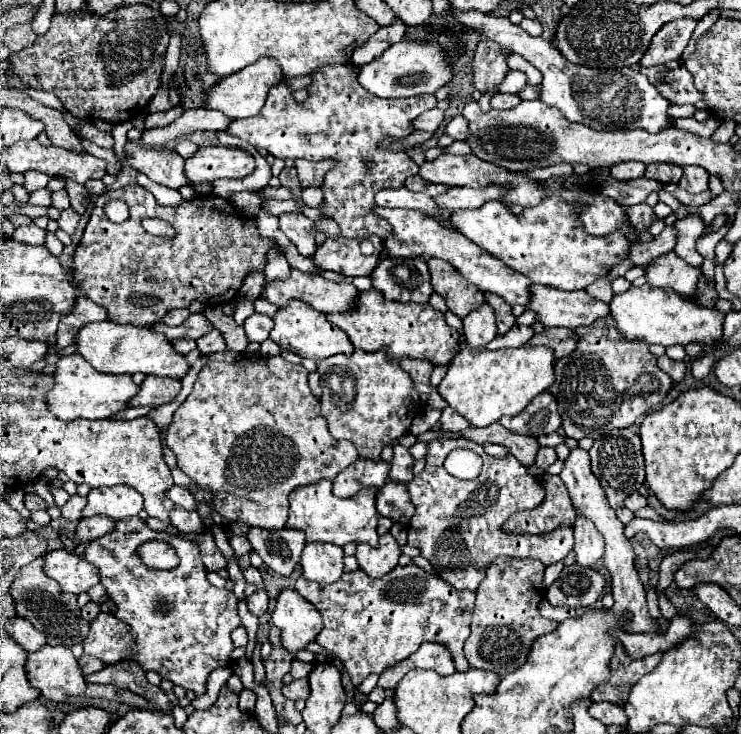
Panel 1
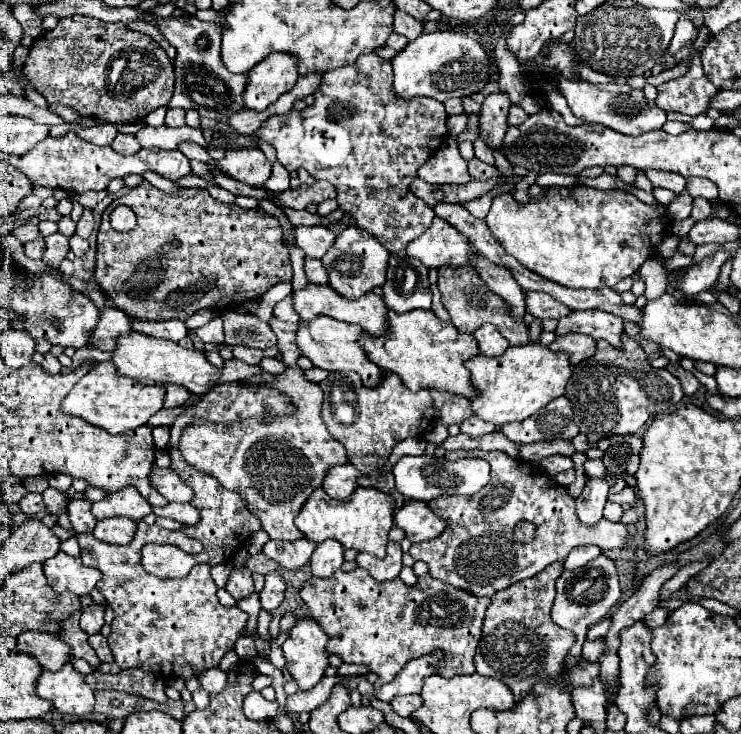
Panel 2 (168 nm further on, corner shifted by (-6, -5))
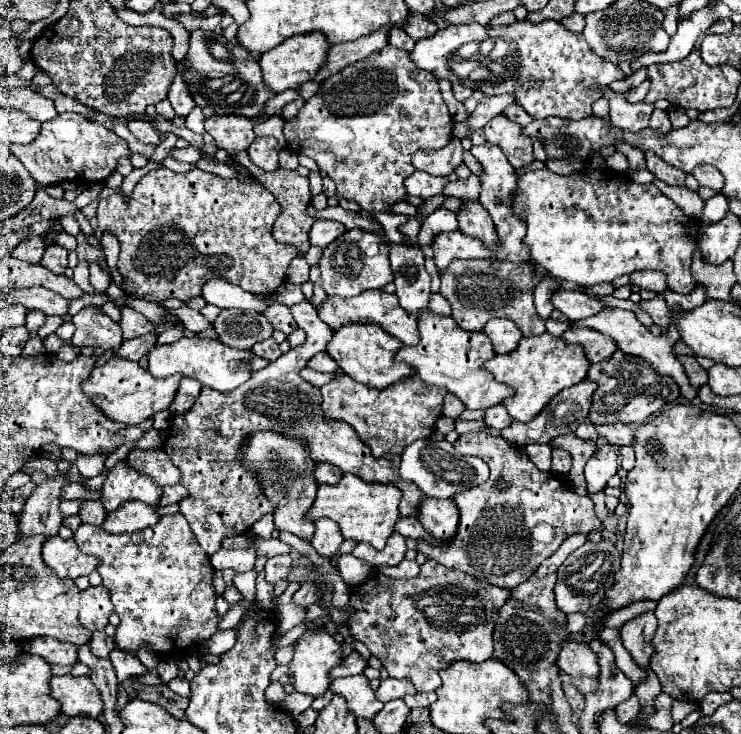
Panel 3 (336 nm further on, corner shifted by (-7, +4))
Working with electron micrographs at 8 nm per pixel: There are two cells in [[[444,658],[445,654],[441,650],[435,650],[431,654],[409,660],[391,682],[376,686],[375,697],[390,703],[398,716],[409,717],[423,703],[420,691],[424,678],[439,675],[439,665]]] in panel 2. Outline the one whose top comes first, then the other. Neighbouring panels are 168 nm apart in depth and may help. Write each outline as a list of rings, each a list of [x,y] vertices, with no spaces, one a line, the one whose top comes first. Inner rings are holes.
[[[435,650],[431,654],[409,660],[391,682],[376,686],[375,697],[390,703],[395,696],[420,695],[424,678],[439,675],[439,665],[444,658],[445,654],[441,650]]]
[[[400,695],[395,696],[390,702],[390,706],[398,716],[409,717],[416,709],[421,708],[423,703],[420,695]]]

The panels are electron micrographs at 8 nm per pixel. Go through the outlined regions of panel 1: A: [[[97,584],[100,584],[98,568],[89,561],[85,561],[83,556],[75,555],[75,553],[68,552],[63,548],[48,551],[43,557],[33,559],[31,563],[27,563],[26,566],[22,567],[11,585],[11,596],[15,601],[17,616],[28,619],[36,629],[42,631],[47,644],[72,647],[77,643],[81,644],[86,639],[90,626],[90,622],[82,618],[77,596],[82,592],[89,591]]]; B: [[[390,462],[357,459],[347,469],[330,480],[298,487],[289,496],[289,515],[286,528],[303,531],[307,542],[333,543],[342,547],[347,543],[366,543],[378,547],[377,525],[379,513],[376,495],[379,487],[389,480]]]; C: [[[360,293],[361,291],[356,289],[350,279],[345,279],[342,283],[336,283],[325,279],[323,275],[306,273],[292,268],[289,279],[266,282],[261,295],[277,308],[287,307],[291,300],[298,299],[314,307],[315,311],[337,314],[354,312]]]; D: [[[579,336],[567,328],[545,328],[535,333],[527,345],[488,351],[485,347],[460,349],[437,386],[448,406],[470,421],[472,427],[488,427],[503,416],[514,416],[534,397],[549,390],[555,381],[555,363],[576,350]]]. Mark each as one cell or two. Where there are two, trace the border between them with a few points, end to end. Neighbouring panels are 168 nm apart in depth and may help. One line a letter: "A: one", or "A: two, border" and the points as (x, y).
A: two, border (43, 557), (41, 567), (43, 571), (53, 578), (63, 591), (73, 593), (76, 596)
B: two, border (331, 482), (332, 491), (340, 497), (351, 496), (361, 488), (371, 485), (377, 488)
C: one
D: two, border (527, 344), (548, 346), (557, 358)

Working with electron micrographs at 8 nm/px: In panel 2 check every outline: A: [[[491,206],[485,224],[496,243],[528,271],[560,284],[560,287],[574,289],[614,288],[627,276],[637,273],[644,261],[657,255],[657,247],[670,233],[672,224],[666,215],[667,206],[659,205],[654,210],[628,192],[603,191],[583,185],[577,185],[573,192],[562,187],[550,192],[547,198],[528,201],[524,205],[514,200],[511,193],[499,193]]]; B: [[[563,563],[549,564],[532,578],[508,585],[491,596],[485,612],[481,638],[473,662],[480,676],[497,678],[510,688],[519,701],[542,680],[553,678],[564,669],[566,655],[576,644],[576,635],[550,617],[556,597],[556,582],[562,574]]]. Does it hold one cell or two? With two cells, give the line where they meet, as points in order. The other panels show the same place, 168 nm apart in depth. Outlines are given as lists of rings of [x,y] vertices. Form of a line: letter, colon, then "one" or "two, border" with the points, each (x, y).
A: one
B: one

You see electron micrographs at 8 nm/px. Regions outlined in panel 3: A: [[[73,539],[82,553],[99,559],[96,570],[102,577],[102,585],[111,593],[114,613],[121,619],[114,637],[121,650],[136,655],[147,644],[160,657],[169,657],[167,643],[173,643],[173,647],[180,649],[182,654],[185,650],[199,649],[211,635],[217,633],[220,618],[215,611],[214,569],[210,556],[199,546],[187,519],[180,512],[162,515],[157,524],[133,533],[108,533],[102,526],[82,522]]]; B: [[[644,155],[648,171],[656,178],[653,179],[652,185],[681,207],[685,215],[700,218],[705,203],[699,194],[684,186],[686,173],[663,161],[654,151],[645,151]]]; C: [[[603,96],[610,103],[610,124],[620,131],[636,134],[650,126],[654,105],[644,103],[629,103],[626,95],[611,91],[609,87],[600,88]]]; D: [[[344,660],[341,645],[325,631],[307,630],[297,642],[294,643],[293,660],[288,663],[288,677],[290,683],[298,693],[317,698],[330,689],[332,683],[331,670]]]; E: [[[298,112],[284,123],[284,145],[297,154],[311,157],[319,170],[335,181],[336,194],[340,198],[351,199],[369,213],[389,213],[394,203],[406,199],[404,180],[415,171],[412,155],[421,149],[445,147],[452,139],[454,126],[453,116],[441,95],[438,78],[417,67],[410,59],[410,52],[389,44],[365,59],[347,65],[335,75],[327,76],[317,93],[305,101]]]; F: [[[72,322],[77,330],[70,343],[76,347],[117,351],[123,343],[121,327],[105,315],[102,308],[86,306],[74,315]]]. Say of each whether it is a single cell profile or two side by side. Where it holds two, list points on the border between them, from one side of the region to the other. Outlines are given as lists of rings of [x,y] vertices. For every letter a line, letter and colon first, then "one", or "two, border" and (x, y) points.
A: one
B: two, border (656, 179), (658, 178), (668, 184), (683, 186)
C: one
D: one
E: one
F: one

